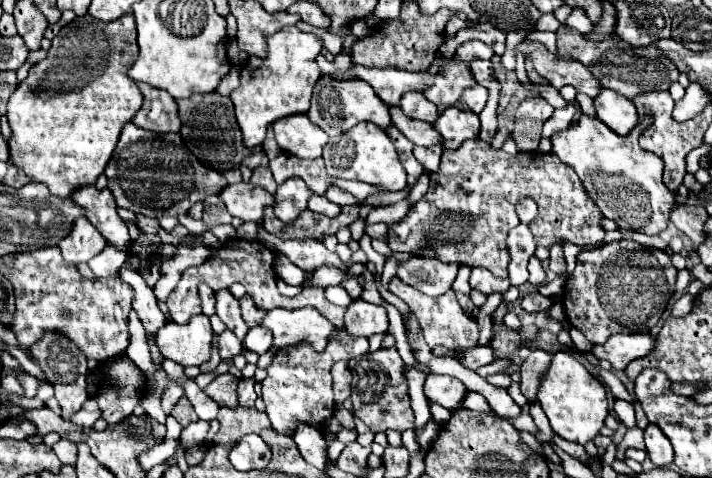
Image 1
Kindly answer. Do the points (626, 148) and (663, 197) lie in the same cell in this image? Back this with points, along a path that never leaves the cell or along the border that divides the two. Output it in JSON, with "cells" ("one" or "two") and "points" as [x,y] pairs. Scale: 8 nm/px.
{"cells":"one","points":[[636,173]]}

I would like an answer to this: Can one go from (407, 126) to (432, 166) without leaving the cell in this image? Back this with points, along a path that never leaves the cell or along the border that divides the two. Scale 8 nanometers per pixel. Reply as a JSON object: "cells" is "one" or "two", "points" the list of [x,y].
{"cells":"two","points":[[414,145],[422,146],[425,148],[436,145],[443,146]]}

